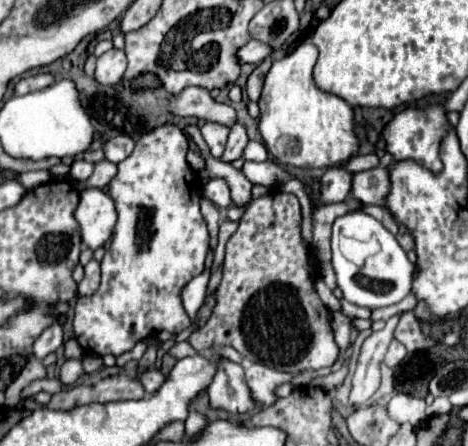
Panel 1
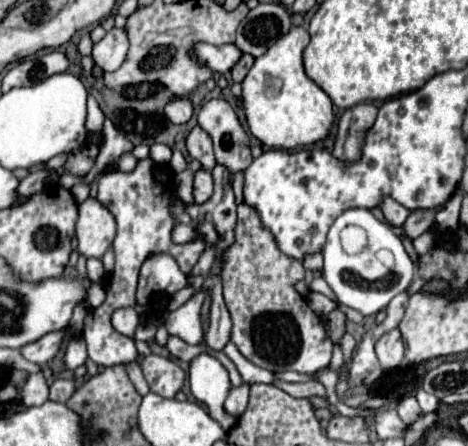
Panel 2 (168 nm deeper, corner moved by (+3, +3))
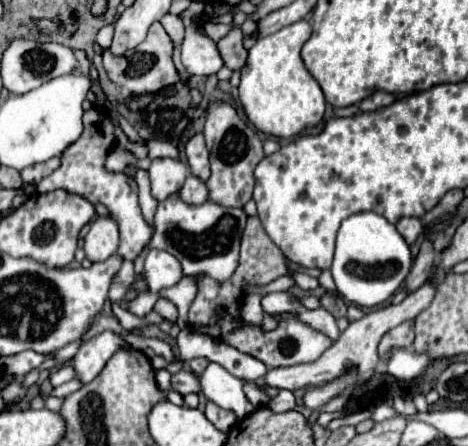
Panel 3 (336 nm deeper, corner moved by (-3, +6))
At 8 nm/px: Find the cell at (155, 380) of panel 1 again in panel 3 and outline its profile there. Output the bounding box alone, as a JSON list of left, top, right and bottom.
[172,370,200,396]

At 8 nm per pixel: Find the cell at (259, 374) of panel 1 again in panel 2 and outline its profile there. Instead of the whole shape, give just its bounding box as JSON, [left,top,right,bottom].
[224,381,250,415]

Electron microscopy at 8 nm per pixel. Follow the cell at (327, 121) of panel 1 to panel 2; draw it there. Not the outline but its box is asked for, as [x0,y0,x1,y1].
[242,27,334,149]

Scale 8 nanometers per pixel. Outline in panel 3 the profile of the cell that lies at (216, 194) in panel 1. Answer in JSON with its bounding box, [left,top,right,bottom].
[180,176,208,204]

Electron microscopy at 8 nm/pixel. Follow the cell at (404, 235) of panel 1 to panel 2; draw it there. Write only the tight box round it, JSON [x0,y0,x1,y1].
[402,209,436,239]

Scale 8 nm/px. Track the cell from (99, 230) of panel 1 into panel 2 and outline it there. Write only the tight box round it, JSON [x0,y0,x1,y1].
[76,197,116,257]

